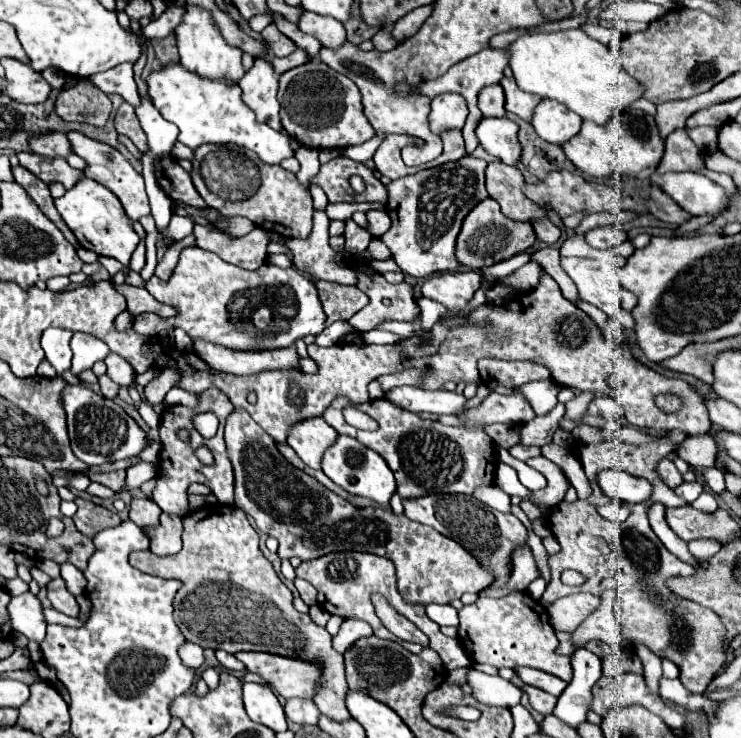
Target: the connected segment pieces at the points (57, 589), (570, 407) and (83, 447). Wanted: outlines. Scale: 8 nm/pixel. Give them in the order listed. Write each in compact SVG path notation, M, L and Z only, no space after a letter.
M54 578L48 584L48 598L52 602L52 608L56 608L58 612L76 618L78 616L78 602L76 598L68 592L66 584L62 578Z
M580 392L576 398L572 398L568 404L566 404L566 414L568 416L580 416L584 410L586 410L586 406L590 404L590 400L594 398L594 392Z
M66 384L62 390L62 400L68 416L68 436L72 442L72 452L84 464L100 466L106 462L118 462L144 450L146 432L114 400L98 396L94 390L82 384Z

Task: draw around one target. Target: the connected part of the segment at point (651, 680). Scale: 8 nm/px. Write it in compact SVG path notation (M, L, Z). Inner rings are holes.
M637 643L634 646L634 652L642 664L644 664L644 672L646 672L646 684L650 686L650 690L656 694L656 684L658 684L658 678L662 676L662 666L660 666L660 658L656 654L652 654L646 646Z

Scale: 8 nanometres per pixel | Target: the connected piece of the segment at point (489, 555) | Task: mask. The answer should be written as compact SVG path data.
M428 494L420 498L404 498L402 506L408 518L420 524L428 524L440 534L456 540L468 552L472 552L484 566L488 566L496 574L496 582L490 588L498 588L508 582L508 562L512 560L512 550L516 544L526 542L526 528L516 516L492 510L472 496L442 496L438 504L438 494Z

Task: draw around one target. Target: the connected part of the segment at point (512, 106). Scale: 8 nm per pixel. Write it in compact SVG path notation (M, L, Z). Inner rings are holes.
M504 78L500 82L500 86L504 88L504 94L506 94L506 104L504 104L506 110L528 122L532 118L532 110L536 106L536 102L540 102L540 98L536 98L534 94L524 92L524 90L520 90L516 86L514 78Z

